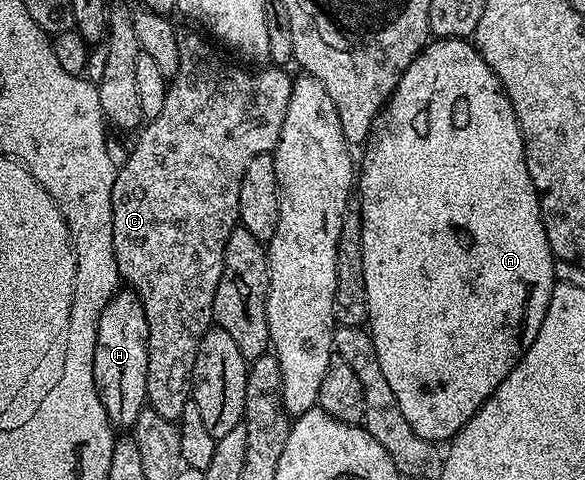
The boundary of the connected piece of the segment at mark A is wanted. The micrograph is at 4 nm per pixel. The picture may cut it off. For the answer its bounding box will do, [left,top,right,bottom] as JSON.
[356,38,556,444]

